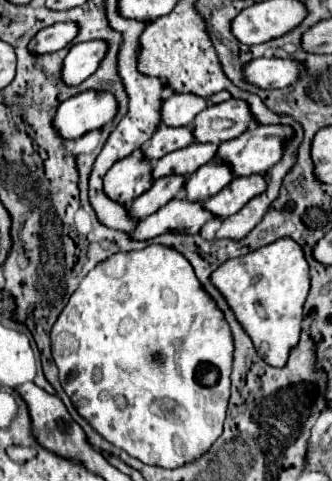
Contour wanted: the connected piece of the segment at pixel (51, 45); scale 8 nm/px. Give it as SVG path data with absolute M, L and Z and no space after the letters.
M73 22L53 24L53 26L39 30L33 36L33 40L29 42L27 50L31 54L51 54L51 52L57 52L57 50L69 46L75 36L77 36L77 26Z

